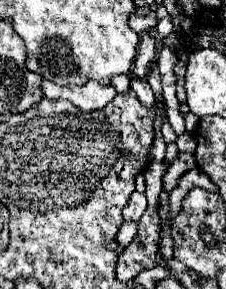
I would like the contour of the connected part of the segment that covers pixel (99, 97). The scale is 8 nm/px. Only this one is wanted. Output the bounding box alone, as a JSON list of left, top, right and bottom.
[43,80,117,112]

